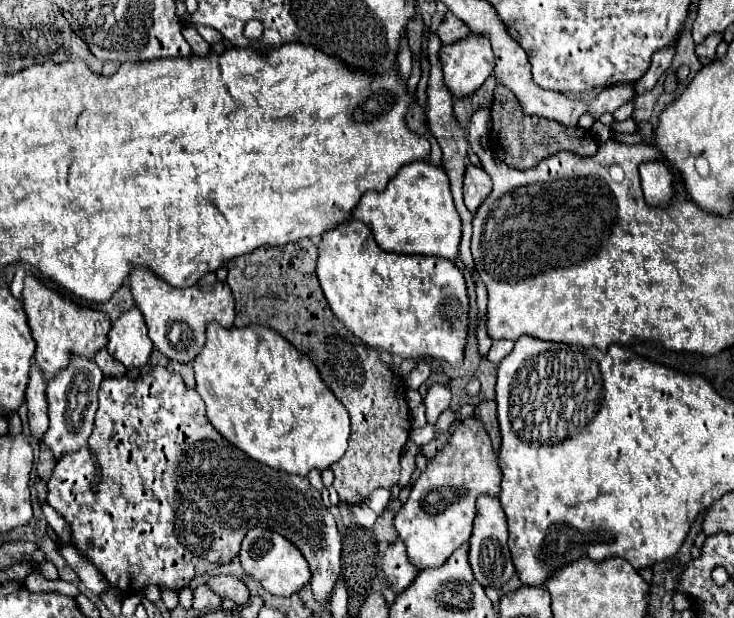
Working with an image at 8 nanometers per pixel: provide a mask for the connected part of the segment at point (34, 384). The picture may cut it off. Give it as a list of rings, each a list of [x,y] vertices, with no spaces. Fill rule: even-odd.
[[[32,366],[32,370],[30,370],[30,382],[26,388],[26,404],[28,404],[28,424],[30,424],[32,438],[42,442],[44,432],[48,428],[46,378],[36,366]]]

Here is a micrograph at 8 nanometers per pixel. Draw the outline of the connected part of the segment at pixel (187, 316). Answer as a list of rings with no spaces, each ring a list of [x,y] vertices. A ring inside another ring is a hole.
[[[136,268],[130,274],[130,292],[134,298],[134,306],[146,320],[148,336],[154,348],[176,362],[188,364],[200,354],[204,346],[204,332],[210,322],[218,322],[224,328],[232,326],[234,322],[234,298],[226,282],[214,282],[210,284],[210,288],[174,288],[156,278],[150,270]]]

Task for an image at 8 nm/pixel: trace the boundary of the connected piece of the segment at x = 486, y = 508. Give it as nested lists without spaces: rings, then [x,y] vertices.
[[[480,496],[476,500],[476,518],[474,518],[474,530],[470,536],[470,564],[474,570],[476,580],[482,586],[492,586],[500,590],[504,582],[508,582],[514,576],[514,564],[510,560],[510,550],[508,550],[508,520],[504,516],[504,510],[500,508],[500,500],[492,496]]]

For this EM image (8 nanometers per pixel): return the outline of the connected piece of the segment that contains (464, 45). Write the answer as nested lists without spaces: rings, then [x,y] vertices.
[[[472,34],[456,44],[442,46],[438,60],[442,64],[444,84],[454,100],[472,96],[494,68],[490,42]]]

